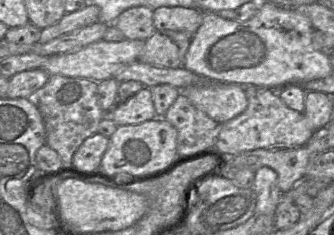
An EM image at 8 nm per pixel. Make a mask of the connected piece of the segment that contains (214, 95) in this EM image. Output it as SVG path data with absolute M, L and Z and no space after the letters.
M202 80L181 92L195 107L220 124L239 116L248 106L245 87L238 84Z

